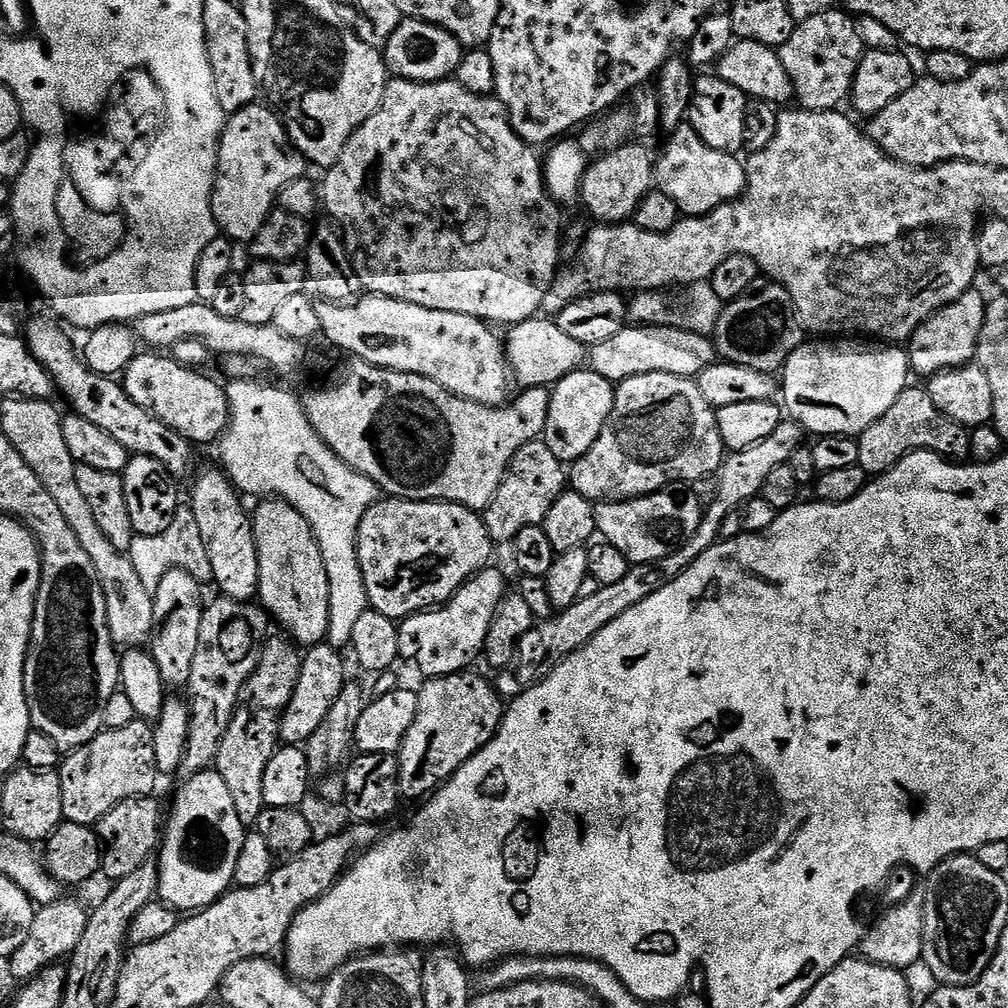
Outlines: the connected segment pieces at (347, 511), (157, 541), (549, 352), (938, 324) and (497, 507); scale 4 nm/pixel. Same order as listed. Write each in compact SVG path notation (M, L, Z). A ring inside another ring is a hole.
M233 380L227 385L232 419L218 444L224 459L222 468L245 497L285 500L310 522L330 578L327 643L344 650L351 645L358 622L370 608L358 562L356 531L362 514L376 503L378 489L373 480L354 471L316 433L297 397L295 400L286 389L258 381Z
M181 504L175 512L174 521L171 522L169 529L164 530L162 534L135 535L128 555L134 570L138 573L138 578L142 581L142 586L145 586L146 590L153 595L156 594L163 575L172 568L182 567L186 569L188 573L194 574L195 580L202 586L213 581L213 566L210 563L210 556L206 551L206 544L202 539L198 520L194 517L191 505L188 504Z
M533 318L521 324L513 324L507 329L506 351L511 375L520 383L521 389L548 388L555 386L566 374L579 372L586 364L586 346L570 338L563 330L558 330L555 319Z
M976 291L963 292L954 303L939 308L931 318L920 323L918 330L906 344L908 362L915 375L917 372L923 378L931 378L939 372L963 368L975 361L978 338L982 334L982 322L988 309L986 296Z
M543 439L532 440L513 458L508 466L508 473L502 478L494 498L483 509L484 525L490 538L497 545L507 545L515 540L526 526L543 525L550 506L566 491L565 461L554 458L554 450L544 444Z

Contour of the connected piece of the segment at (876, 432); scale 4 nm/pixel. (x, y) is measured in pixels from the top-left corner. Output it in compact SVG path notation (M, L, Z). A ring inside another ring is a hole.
M909 386L902 394L898 394L898 402L882 414L859 437L858 458L860 469L867 472L869 477L881 476L890 471L903 456L911 452L936 452L945 460L964 462L969 459L970 431L963 428L954 418L946 418L934 401L930 399L927 387Z

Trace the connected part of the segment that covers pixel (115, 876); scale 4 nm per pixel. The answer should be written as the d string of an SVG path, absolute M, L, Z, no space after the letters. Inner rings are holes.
M155 795L126 798L118 802L118 806L114 806L114 810L107 812L100 823L95 825L102 849L102 872L109 876L109 881L127 878L132 871L138 870L138 866L153 859L166 824L165 809L160 809L156 799Z

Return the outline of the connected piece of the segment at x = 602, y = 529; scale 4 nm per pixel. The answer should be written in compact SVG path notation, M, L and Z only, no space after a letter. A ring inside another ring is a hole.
M672 486L667 490L652 492L649 496L637 496L634 500L613 500L596 504L596 530L607 543L613 544L622 554L626 554L629 565L645 564L664 560L682 545L687 544L698 530L706 508L694 495L691 487Z

